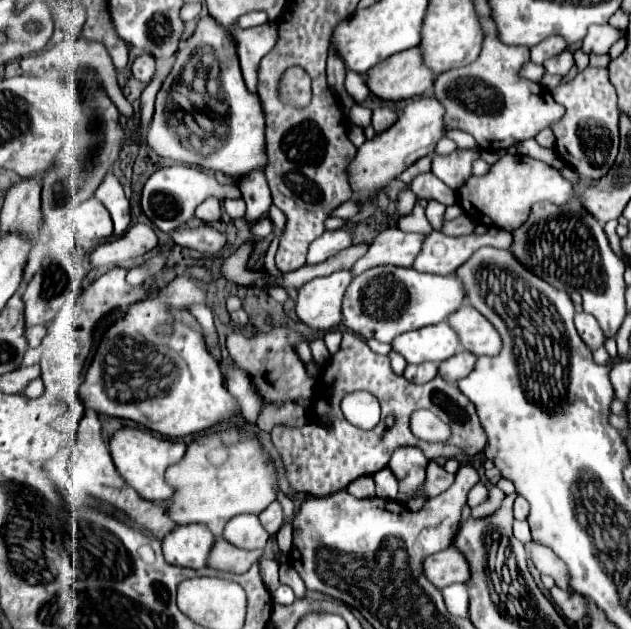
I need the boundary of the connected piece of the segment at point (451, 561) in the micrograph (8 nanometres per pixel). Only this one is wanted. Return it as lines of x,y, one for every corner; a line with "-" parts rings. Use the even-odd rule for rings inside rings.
446,548
424,560
424,574
428,582
442,590
454,582
466,582
470,578
470,568
460,552
454,552
454,548

